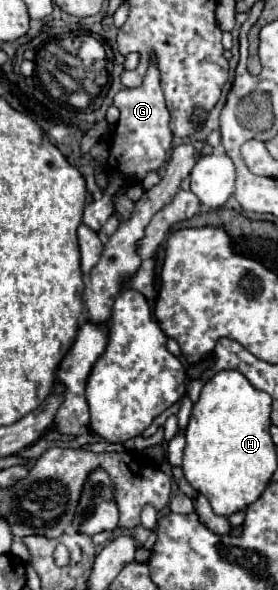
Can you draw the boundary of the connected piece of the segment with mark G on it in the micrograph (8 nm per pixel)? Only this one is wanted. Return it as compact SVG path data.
M149 67L141 87L119 91L115 95L115 107L121 111L121 117L109 143L109 167L119 169L129 183L143 181L147 171L157 171L163 167L173 139L169 129L169 111L159 85L159 71Z

